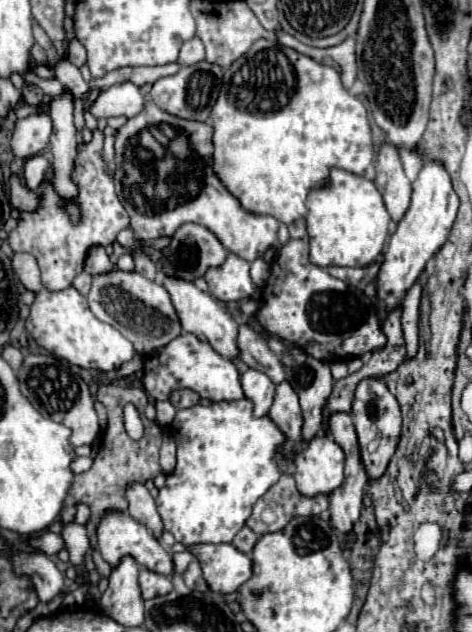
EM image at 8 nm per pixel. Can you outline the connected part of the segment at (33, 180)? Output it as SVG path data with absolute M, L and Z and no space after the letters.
M34 156L34 158L28 158L26 164L24 164L24 180L26 180L26 186L36 190L40 186L40 182L44 180L44 172L50 168L50 160L48 158L42 158L42 156Z

